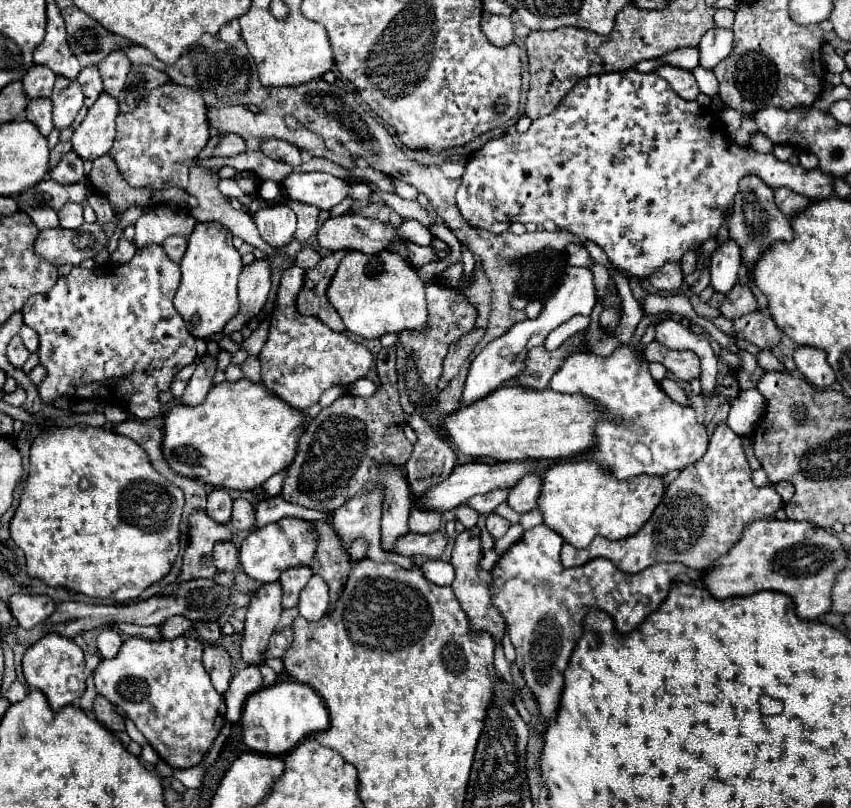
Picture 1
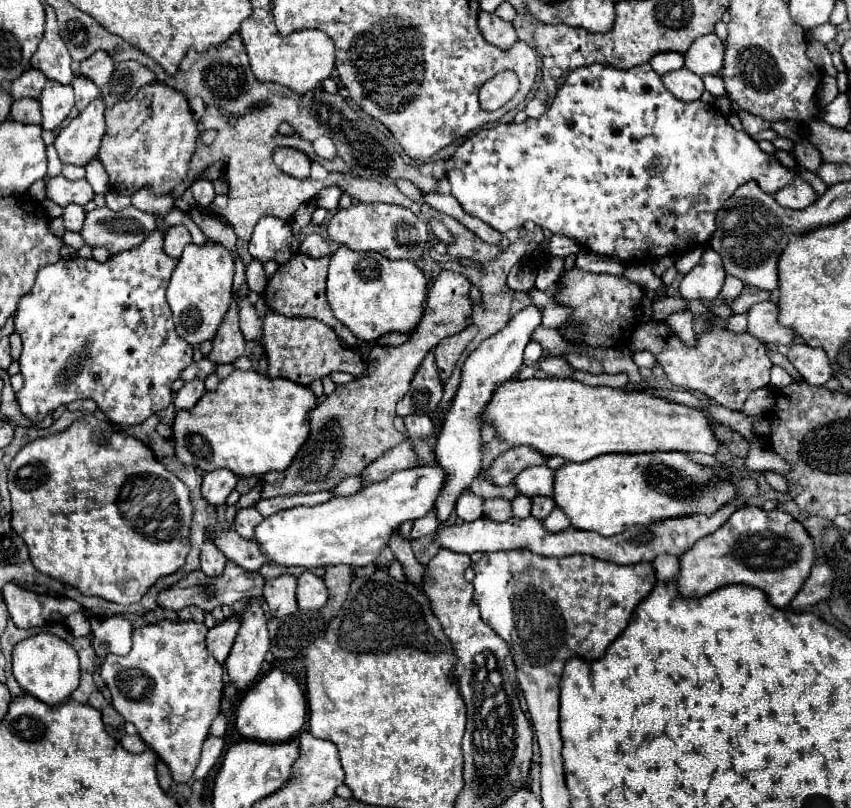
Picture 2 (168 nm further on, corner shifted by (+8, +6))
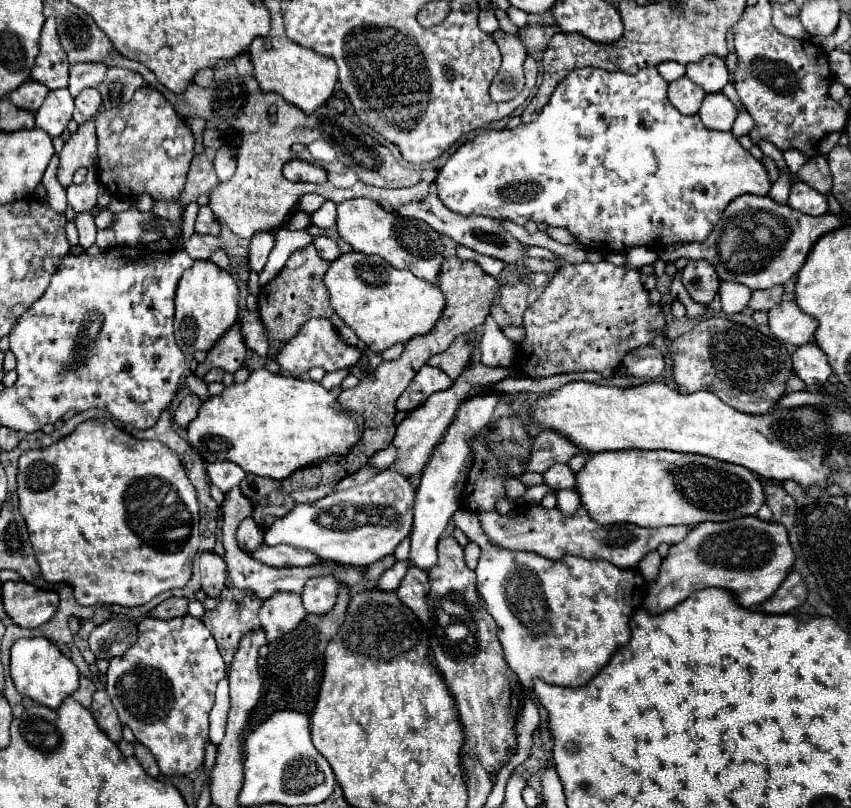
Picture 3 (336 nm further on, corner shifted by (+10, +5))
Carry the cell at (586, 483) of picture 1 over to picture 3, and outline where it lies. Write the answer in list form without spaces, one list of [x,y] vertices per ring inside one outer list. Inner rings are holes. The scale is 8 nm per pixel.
[[[669,450],[593,454],[575,474],[575,492],[593,522],[631,522],[645,528],[735,520],[757,514],[761,504],[765,504],[761,480],[751,470],[709,456]]]

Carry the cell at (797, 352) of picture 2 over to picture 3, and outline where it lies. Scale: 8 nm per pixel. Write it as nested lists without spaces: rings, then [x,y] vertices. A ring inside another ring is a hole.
[[[813,344],[799,346],[793,356],[793,372],[805,382],[805,384],[825,384],[831,376],[831,366],[827,362],[827,356]]]

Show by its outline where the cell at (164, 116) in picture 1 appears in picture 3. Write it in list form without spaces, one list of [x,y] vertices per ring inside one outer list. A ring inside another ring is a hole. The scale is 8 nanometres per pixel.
[[[143,86],[135,92],[129,104],[115,110],[103,110],[97,116],[97,140],[99,140],[99,180],[113,194],[113,184],[117,194],[123,198],[135,198],[139,194],[149,194],[153,200],[177,202],[189,172],[193,158],[193,134],[189,126],[177,116],[171,102],[151,88]],[[119,114],[125,118],[127,126],[121,134],[109,132],[109,120]]]

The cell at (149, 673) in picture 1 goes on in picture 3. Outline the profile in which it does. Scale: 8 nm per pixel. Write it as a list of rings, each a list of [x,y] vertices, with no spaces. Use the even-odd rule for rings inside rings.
[[[193,616],[159,620],[143,618],[139,628],[139,640],[129,648],[129,656],[109,660],[105,674],[107,694],[119,714],[123,726],[129,726],[143,746],[155,756],[163,776],[185,776],[203,764],[203,748],[209,740],[209,712],[215,702],[215,688],[221,678],[227,676],[227,666],[215,646],[211,632],[205,624]]]

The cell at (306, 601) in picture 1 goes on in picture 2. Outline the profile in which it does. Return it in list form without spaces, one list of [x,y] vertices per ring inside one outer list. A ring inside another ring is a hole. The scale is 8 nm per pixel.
[[[303,573],[299,577],[299,585],[297,585],[297,601],[299,601],[299,609],[321,609],[327,603],[327,587],[325,581],[315,577],[313,573]]]

